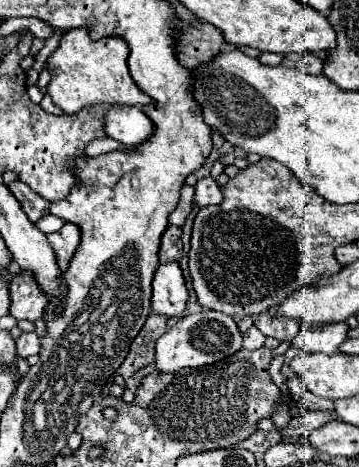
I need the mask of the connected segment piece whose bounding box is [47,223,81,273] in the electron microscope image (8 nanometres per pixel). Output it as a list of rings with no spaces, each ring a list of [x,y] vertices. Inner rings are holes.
[[[65,223],[61,227],[61,231],[47,235],[47,239],[49,239],[49,243],[55,251],[55,257],[57,257],[57,263],[61,267],[61,271],[65,273],[67,267],[69,267],[69,261],[73,259],[77,247],[81,243],[79,227],[75,227],[75,223]]]

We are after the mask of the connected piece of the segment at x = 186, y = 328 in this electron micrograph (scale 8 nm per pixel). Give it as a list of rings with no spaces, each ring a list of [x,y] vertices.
[[[201,311],[195,315],[181,317],[165,335],[157,339],[157,369],[165,373],[175,373],[185,367],[203,367],[217,363],[241,349],[243,337],[237,329],[233,317],[217,311]]]

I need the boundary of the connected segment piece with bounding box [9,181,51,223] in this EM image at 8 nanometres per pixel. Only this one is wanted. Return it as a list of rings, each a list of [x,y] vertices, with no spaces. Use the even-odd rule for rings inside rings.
[[[13,181],[11,185],[9,185],[9,189],[11,189],[11,193],[17,197],[17,201],[21,203],[21,207],[23,207],[23,211],[27,213],[27,217],[35,223],[35,221],[39,221],[41,217],[45,217],[47,213],[49,213],[49,201],[47,199],[43,199],[41,195],[37,195],[27,183],[21,183],[21,181]]]

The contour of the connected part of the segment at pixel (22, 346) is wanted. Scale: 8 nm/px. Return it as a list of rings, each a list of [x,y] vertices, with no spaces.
[[[21,333],[21,337],[15,341],[17,343],[17,353],[19,357],[31,357],[39,353],[39,337],[33,333]]]

